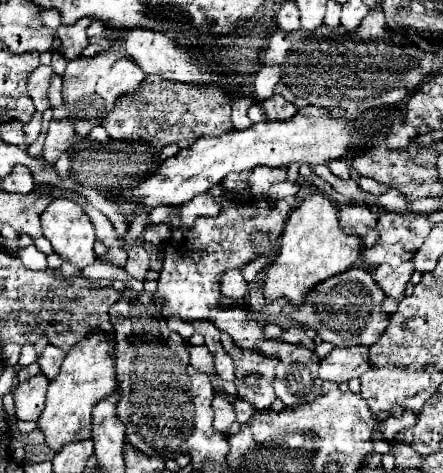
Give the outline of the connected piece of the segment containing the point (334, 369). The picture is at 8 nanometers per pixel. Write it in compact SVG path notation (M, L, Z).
M352 346L352 348L334 348L326 358L320 360L320 378L330 382L346 382L352 378L360 378L368 372L370 364L370 348Z

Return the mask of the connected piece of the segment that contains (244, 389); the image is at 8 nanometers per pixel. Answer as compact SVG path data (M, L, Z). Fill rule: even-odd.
M221 334L220 341L234 362L238 396L242 400L248 400L258 410L270 408L270 404L276 400L272 382L280 358L264 356L258 350L242 350L227 334Z

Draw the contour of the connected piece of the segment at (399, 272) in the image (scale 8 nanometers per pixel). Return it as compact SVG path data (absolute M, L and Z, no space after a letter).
M404 262L398 268L392 266L378 266L374 272L374 280L380 284L380 288L386 292L386 296L392 296L396 300L404 298L404 286L408 284L408 280L414 274L414 264Z

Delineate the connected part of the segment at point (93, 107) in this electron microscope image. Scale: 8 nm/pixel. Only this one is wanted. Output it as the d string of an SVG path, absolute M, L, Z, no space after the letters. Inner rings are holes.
M106 50L104 54L96 54L92 58L74 58L68 60L66 64L66 74L64 74L64 102L68 116L74 120L88 120L88 118L104 118L114 106L114 100L122 94L136 92L146 78L146 72L138 66L132 64L126 56L116 60L114 50Z

